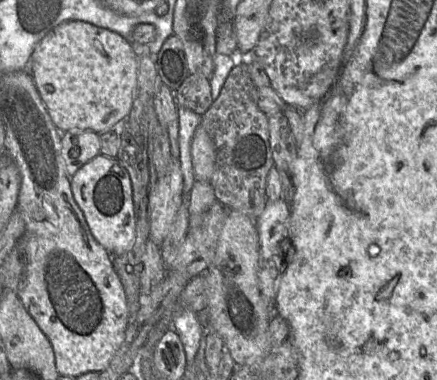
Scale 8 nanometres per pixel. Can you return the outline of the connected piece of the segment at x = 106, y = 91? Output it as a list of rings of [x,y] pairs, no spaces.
[[[69,21],[52,29],[34,48],[28,70],[54,125],[61,131],[82,129],[98,134],[120,125],[128,118],[137,84],[139,57],[120,34],[83,21]]]

